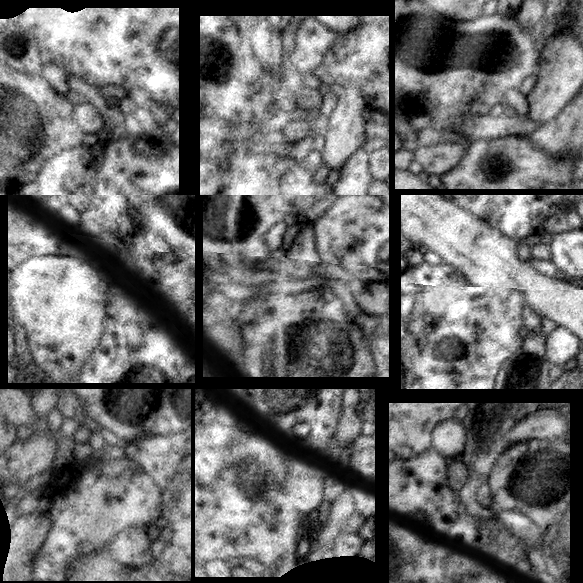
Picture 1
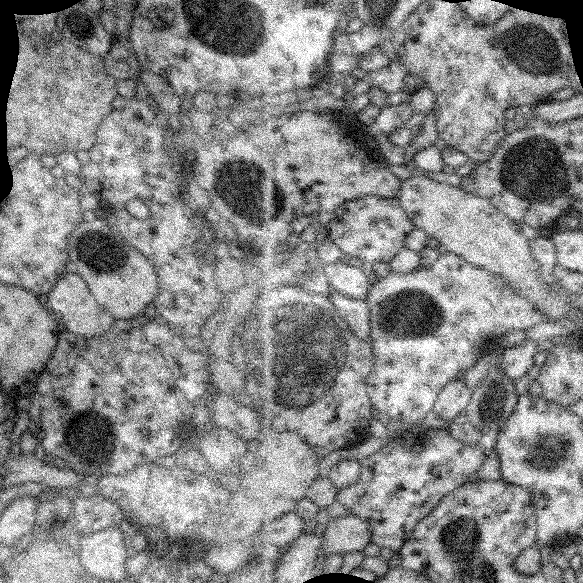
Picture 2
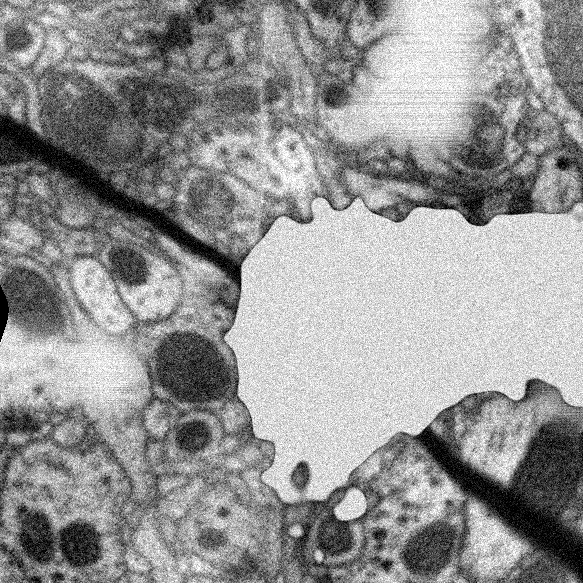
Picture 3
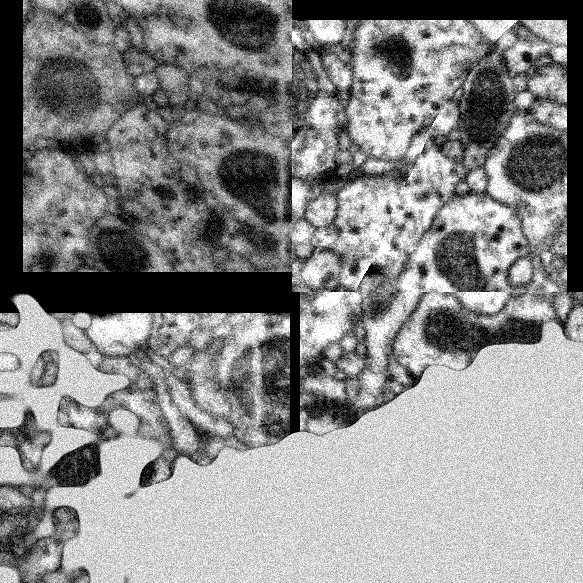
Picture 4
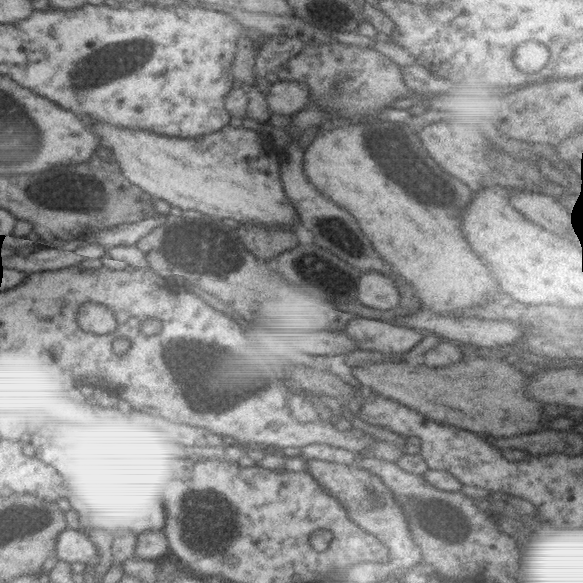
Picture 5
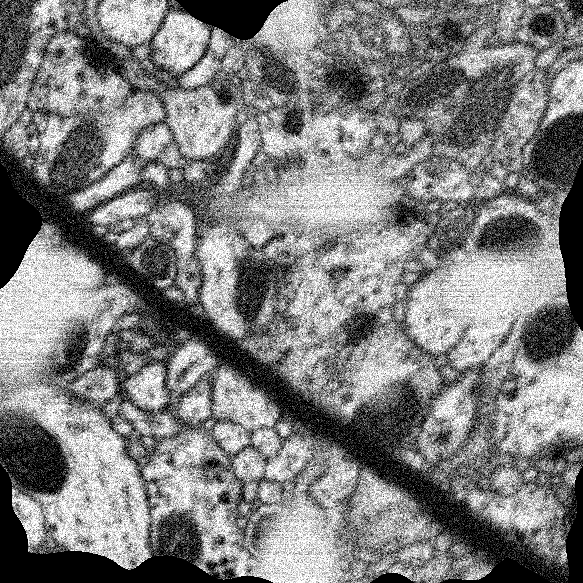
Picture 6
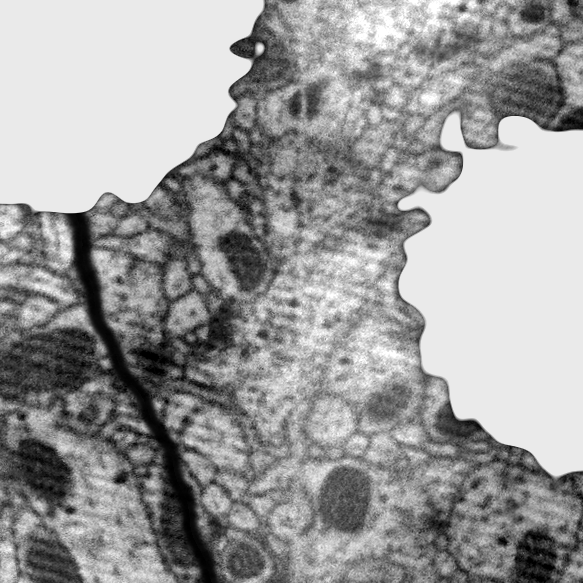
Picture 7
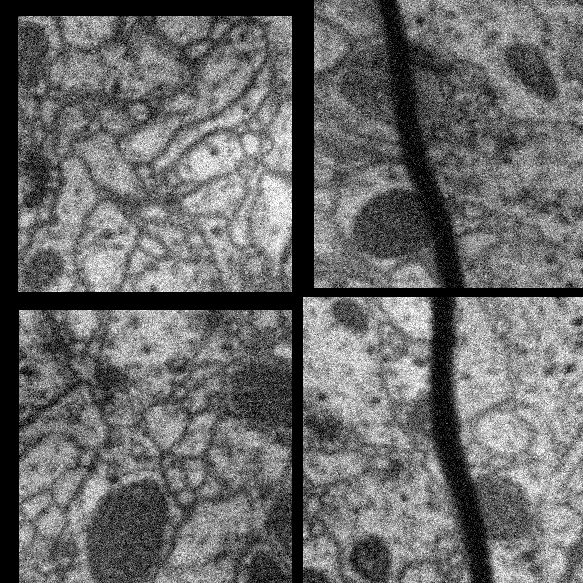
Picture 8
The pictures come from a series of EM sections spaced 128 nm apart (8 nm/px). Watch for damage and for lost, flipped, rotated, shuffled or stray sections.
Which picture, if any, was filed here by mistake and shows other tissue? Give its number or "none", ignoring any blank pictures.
5

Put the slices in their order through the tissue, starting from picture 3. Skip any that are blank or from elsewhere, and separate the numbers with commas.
3, 6, 7, 8, 1, 4, 2

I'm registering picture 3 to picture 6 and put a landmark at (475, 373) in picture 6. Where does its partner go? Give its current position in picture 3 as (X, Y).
(107, 335)

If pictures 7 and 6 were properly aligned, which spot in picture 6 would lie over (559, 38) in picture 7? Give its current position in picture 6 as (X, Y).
(558, 44)

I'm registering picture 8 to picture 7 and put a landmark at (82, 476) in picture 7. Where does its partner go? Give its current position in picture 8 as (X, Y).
(229, 501)

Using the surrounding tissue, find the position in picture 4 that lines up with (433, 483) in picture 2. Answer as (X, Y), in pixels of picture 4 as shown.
(425, 197)

